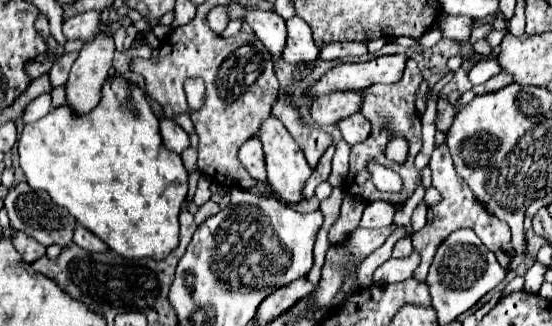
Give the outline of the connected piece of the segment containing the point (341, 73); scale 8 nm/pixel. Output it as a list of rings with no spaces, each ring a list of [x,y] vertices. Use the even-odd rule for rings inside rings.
[[[391,54],[367,62],[345,62],[331,68],[319,82],[311,86],[311,94],[321,96],[337,90],[363,90],[371,84],[395,84],[403,76],[407,56]]]

